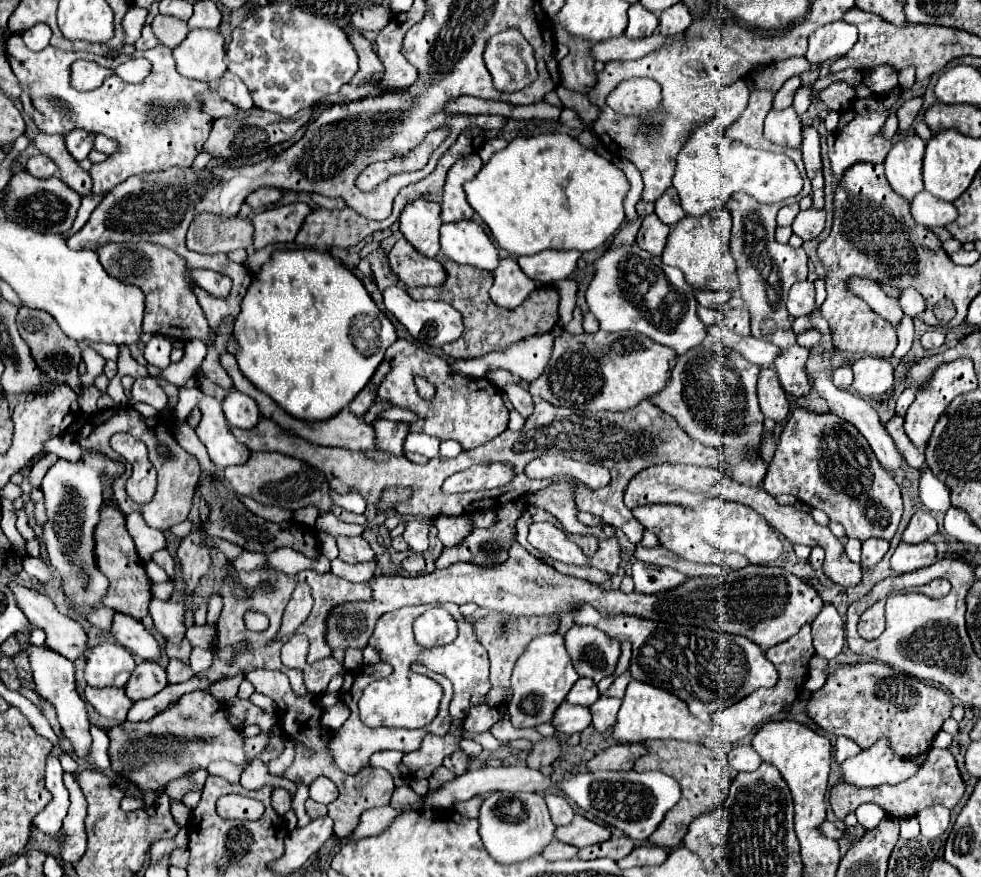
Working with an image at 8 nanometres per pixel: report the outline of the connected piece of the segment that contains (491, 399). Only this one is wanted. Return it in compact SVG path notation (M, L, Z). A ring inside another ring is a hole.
M396 340L386 350L386 360L390 360L392 370L382 380L376 400L388 400L396 408L414 412L418 420L408 424L408 432L424 432L424 434L434 434L440 440L456 440L462 444L464 450L470 450L496 438L500 432L506 430L508 410L502 402L498 388L492 382L484 378L468 380L468 378L456 376L450 372L446 358L426 352L424 348L408 340ZM414 376L426 378L436 388L436 394L432 396L432 400L424 400L418 396Z

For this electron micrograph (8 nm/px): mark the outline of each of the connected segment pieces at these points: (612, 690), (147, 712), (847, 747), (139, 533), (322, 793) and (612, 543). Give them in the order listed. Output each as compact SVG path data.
M625 671L619 677L616 677L610 688L604 694L600 693L600 697L618 697L623 698L625 695L626 688L632 680L630 672Z
M190 678L186 682L180 682L180 684L170 684L162 692L158 692L156 696L134 702L130 712L128 712L128 716L126 716L126 720L130 720L130 722L146 722L152 716L156 716L158 712L162 712L166 706L170 706L174 700L178 700L182 694L194 692L194 690L204 690L208 686L210 686L208 680L198 680L198 678Z
M838 738L834 758L836 758L836 762L838 762L838 764L842 764L846 758L856 756L858 752L860 752L860 746L858 746L854 740L850 740L850 738Z
M140 512L126 514L124 518L126 518L126 530L128 530L128 534L132 536L134 546L136 546L136 552L138 552L138 556L140 556L144 562L148 562L150 556L152 556L156 550L162 550L162 548L166 546L164 532L146 526L146 522L142 520L142 514L140 514Z
M320 776L310 784L310 798L320 804L330 804L338 798L338 788L330 778Z
M616 536L606 538L606 540L598 540L598 550L594 554L592 564L596 568L600 568L602 572L606 572L608 576L616 576L618 574L618 564L620 564L620 546Z

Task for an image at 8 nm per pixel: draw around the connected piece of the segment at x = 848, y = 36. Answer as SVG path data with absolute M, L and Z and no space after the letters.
M844 20L830 22L812 32L808 40L806 58L810 62L826 62L830 58L840 58L856 44L856 40L858 40L858 30L852 24Z

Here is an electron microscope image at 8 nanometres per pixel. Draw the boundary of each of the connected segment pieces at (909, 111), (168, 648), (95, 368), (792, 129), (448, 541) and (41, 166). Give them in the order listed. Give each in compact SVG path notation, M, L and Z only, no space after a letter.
M922 96L910 98L898 108L896 114L898 114L898 120L900 120L900 134L906 134L906 130L912 126L912 122L914 122L920 108L922 108Z
M184 638L180 644L174 644L174 642L168 642L168 640L166 640L166 644L164 644L164 652L166 652L170 658L180 658L180 660L184 660L184 662L188 662L190 650L192 650L192 646L190 646L190 642L188 642L186 638Z
M84 348L82 358L86 362L86 374L80 376L80 382L84 388L90 388L90 386L94 386L94 380L102 374L106 360L98 352L94 352L92 348Z
M794 108L770 110L764 122L764 136L780 146L798 148L802 144L802 122Z
M440 516L434 520L434 526L438 528L438 538L446 548L462 544L462 540L472 532L472 524L466 516Z
M44 154L32 156L32 158L28 160L26 168L28 168L28 172L30 172L32 176L36 176L36 178L50 178L50 176L54 176L54 172L58 170L58 166L56 166L48 156L44 156Z

